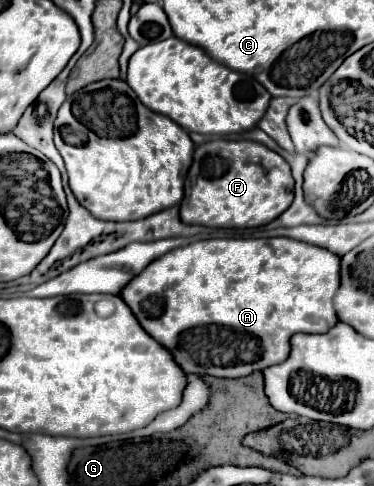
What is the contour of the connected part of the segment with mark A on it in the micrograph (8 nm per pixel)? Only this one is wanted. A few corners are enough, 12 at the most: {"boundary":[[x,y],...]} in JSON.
{"boundary":[[199,240],[121,292],[185,374],[281,364],[337,324],[339,256]]}

